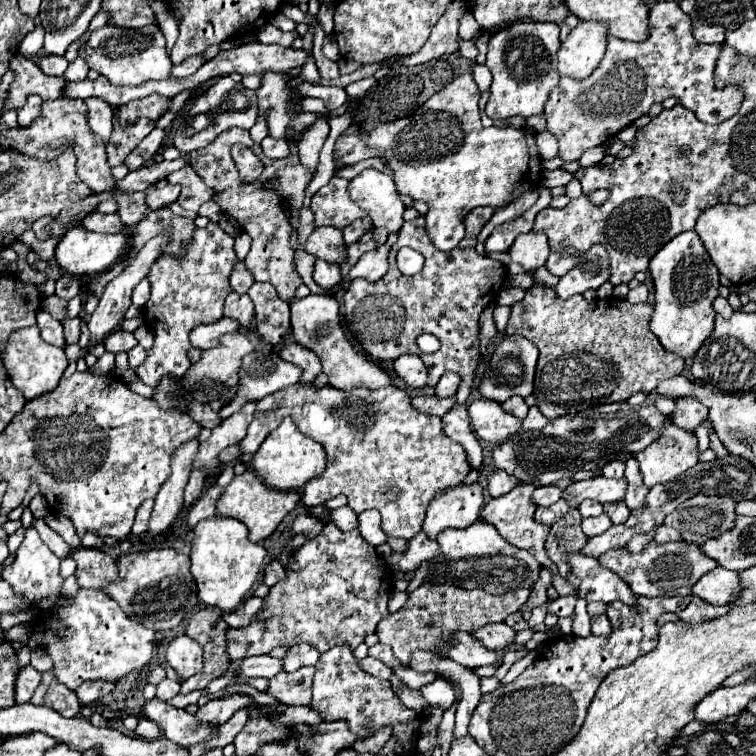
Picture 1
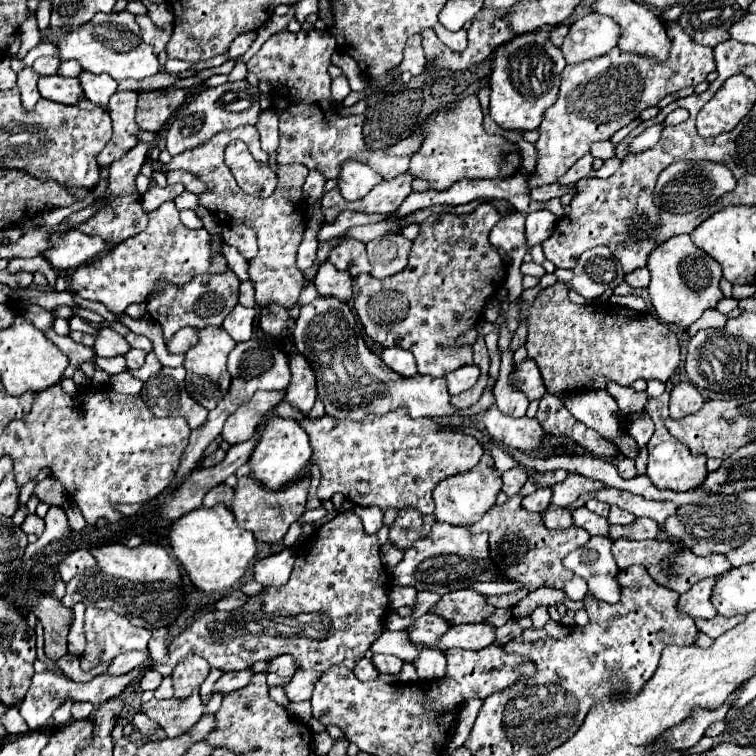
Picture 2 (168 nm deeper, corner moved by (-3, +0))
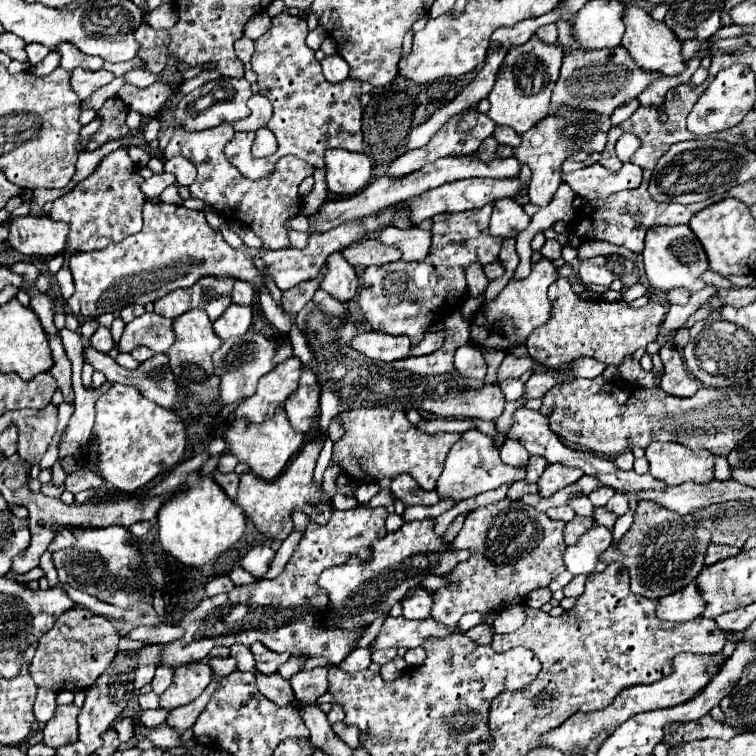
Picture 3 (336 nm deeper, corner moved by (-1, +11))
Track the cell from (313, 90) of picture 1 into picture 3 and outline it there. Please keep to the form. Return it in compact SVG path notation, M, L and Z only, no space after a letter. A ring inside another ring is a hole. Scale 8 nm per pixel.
M330 55L330 57L326 57L322 61L322 73L324 73L326 81L340 83L340 81L348 79L350 67L348 67L348 63L340 55Z

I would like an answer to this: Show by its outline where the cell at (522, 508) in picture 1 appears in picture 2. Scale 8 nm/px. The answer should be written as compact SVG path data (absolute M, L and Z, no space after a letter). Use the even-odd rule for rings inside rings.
M512 496L504 506L490 508L482 520L468 528L470 532L488 532L490 558L498 574L502 574L508 582L522 584L516 594L488 598L488 604L492 604L494 608L514 608L528 592L542 586L562 588L564 582L572 578L572 572L562 566L562 558L590 540L590 534L578 526L570 526L568 530L548 530L542 522L542 514L524 510L520 502L522 502L520 496Z

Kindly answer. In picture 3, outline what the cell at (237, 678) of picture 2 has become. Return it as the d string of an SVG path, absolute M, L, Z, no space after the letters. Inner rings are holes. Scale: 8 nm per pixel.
M212 675L212 681L210 681L210 685L202 691L202 695L200 695L198 699L194 699L192 703L182 705L182 707L178 707L178 709L170 711L170 715L168 715L166 723L168 723L168 725L172 725L172 727L176 727L180 733L182 733L182 731L186 731L188 727L192 727L192 725L194 725L194 721L196 721L196 717L200 715L200 711L202 711L202 709L206 707L206 703L210 701L212 693L220 687L222 679L224 679L224 677L220 677L220 675Z

